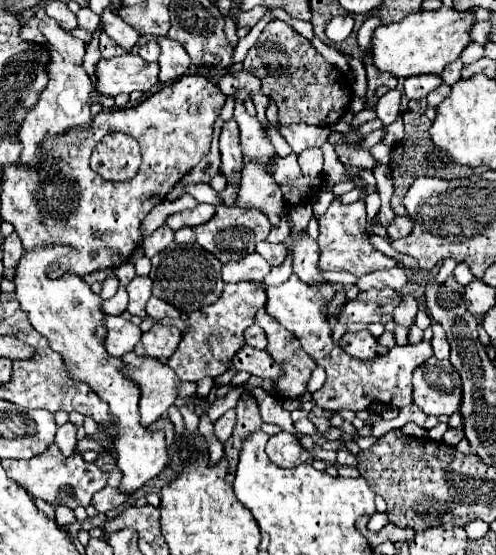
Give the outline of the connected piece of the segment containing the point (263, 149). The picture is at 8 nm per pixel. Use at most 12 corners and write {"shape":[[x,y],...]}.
{"shape":[[236,101],[242,159],[268,163],[274,147],[256,117]]}

